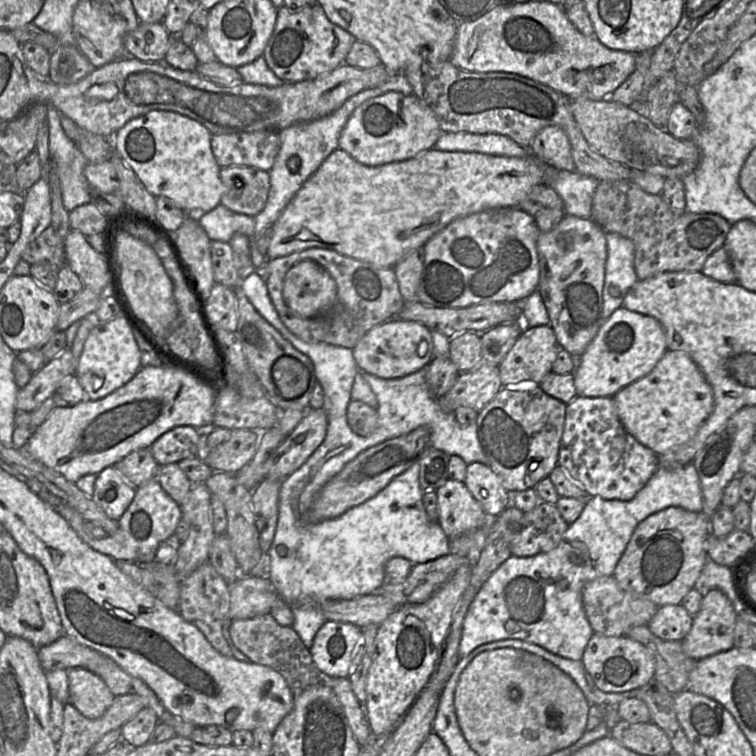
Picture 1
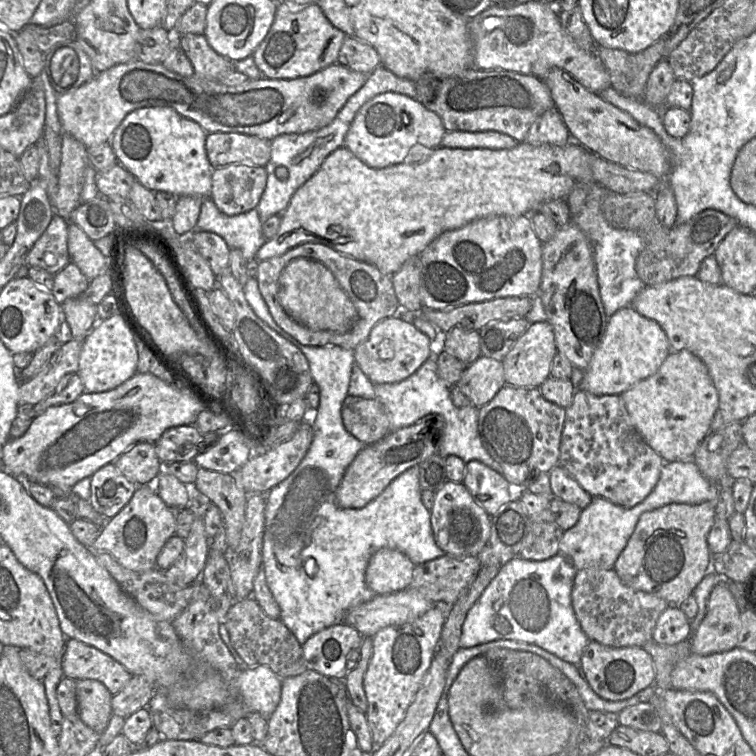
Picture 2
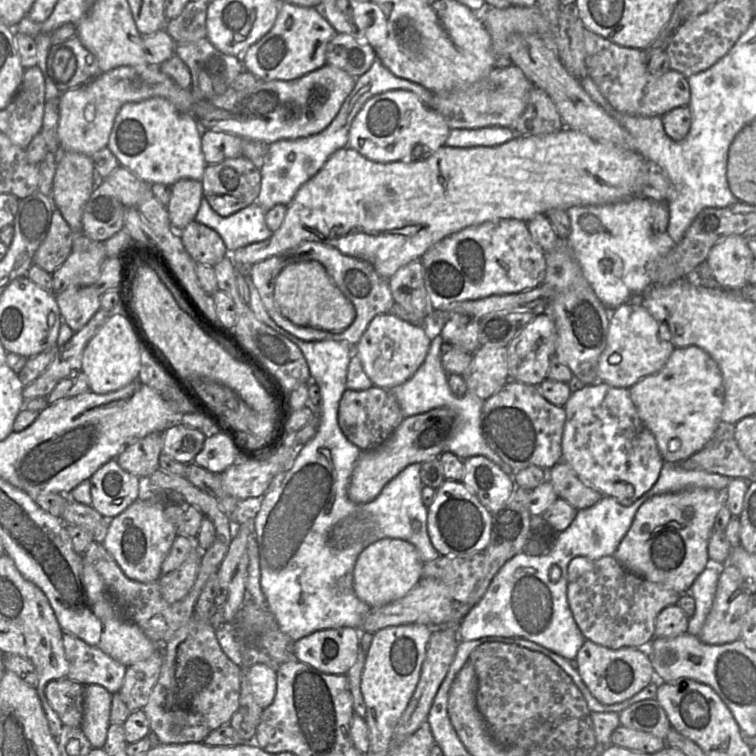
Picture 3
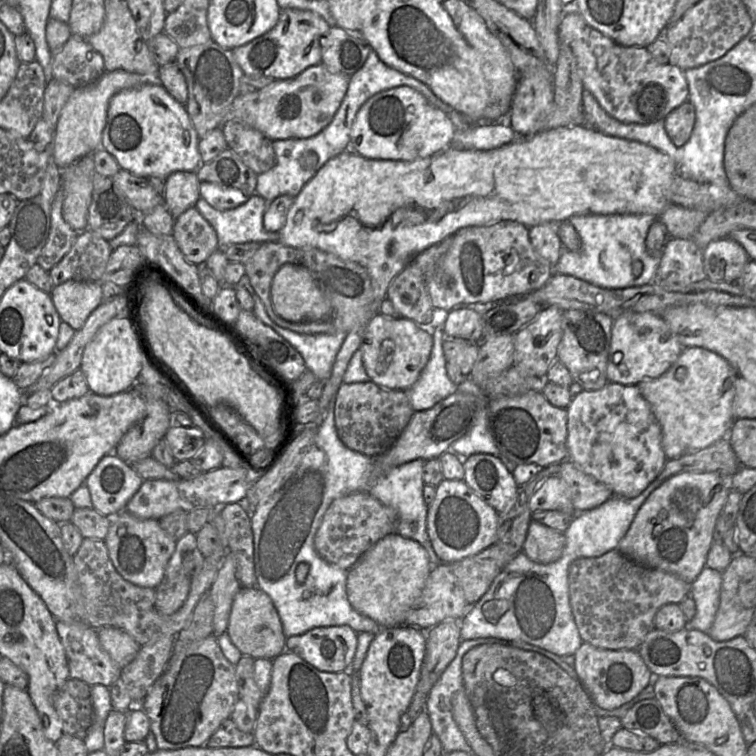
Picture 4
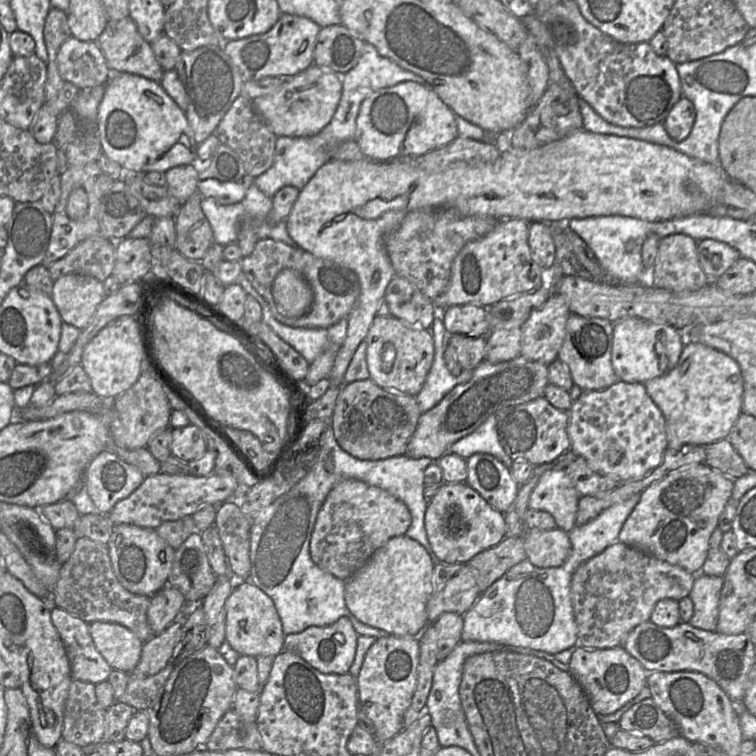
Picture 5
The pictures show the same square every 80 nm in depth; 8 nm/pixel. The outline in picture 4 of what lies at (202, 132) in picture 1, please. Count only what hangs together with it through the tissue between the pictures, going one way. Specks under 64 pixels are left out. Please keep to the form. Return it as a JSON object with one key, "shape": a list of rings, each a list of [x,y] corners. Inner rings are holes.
{"shape":[[[156,80],[137,88],[122,90],[110,99],[101,148],[115,158],[120,169],[143,178],[162,179],[177,171],[196,172],[203,163],[198,149],[199,141],[185,105],[173,98]]]}

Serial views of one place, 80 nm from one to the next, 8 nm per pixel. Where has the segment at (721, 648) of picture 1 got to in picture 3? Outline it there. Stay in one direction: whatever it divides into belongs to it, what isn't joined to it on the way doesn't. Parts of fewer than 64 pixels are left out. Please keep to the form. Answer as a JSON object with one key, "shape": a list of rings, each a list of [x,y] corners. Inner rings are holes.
{"shape":[[[724,563],[720,567],[711,610],[698,635],[701,642],[709,645],[721,645],[740,639],[745,614],[753,604],[755,604],[754,594],[747,590],[747,583],[739,569],[731,564]]]}

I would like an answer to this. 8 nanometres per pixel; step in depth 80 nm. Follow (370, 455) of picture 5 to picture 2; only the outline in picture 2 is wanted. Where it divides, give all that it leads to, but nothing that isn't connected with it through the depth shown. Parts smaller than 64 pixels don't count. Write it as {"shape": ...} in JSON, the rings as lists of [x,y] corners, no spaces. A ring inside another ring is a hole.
{"shape":[[[348,395],[342,405],[345,429],[366,446],[373,445],[390,432],[390,421],[383,403],[375,398]]]}

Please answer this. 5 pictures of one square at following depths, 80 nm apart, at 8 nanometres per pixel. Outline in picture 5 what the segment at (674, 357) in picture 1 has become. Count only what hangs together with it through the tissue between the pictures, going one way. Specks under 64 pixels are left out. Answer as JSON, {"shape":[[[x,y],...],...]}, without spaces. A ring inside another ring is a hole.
{"shape":[[[686,341],[677,365],[644,385],[665,418],[670,450],[727,438],[742,413],[744,382],[739,364],[724,352],[697,341]]]}

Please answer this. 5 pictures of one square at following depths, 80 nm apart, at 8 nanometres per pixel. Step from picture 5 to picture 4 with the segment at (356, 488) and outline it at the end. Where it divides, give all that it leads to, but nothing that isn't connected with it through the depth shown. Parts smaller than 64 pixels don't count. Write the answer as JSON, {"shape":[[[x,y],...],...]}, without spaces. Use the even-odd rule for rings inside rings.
{"shape":[[[369,492],[352,493],[331,503],[316,532],[314,547],[326,562],[348,572],[376,542],[395,533],[396,522],[396,512]]]}

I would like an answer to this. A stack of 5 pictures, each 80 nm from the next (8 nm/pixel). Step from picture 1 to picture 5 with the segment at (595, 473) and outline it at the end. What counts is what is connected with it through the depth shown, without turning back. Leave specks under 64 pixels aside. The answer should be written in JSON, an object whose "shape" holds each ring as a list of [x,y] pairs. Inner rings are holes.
{"shape":[[[618,380],[602,390],[583,391],[577,400],[572,401],[567,412],[570,449],[576,456],[583,457],[593,471],[621,482],[628,482],[642,479],[662,463],[668,447],[666,421],[661,410],[648,395],[644,383]]]}

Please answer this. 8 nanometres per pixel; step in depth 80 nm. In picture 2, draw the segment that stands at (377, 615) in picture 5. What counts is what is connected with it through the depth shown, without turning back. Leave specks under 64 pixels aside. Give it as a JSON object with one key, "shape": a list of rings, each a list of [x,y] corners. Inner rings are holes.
{"shape":[[[382,548],[375,552],[367,565],[365,582],[375,595],[386,595],[407,589],[415,565],[401,551]]]}

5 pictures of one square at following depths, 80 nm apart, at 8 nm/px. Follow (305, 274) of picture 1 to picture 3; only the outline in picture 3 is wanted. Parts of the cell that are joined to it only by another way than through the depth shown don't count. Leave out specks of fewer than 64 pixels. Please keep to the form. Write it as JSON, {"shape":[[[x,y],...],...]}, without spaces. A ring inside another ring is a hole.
{"shape":[[[302,260],[283,268],[276,278],[274,300],[285,317],[306,328],[340,332],[347,329],[356,317],[351,301],[334,284],[325,267],[315,260]]]}

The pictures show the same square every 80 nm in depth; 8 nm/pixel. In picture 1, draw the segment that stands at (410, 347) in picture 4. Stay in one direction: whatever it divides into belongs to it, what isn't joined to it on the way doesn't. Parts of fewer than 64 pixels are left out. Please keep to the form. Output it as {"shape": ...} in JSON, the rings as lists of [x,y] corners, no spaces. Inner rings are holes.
{"shape":[[[393,317],[369,330],[352,348],[359,371],[383,379],[402,378],[426,368],[433,359],[430,329],[424,324]]]}

